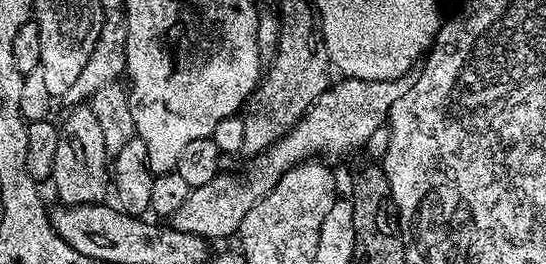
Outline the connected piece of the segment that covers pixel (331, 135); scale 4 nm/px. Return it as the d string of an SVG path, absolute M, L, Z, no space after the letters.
M409 72L391 81L355 77L335 80L329 89L320 94L314 106L275 145L268 147L249 162L250 170L246 177L222 171L212 179L212 183L204 183L204 187L191 189L184 207L172 214L173 228L207 239L233 238L244 215L252 211L252 207L265 193L271 193L278 180L294 165L311 159L342 157L345 153L356 152L357 149L359 152L376 132L376 127L387 124L391 107L396 99L408 95L414 78L415 74Z

